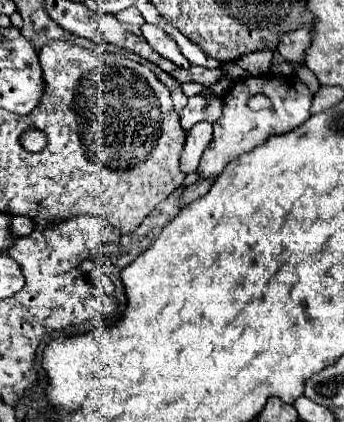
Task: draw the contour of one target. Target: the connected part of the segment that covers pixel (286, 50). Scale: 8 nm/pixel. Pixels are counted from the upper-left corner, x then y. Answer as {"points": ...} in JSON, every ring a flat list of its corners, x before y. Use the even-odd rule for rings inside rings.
{"points":[[312,26,294,30,278,42,278,52,292,66,298,66,304,60,304,50,306,50,306,46,310,46,310,30,312,30]]}

